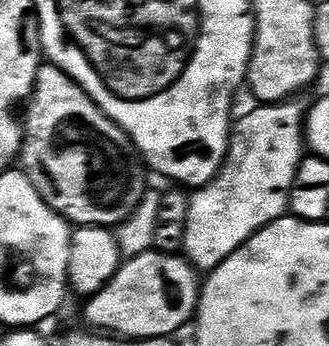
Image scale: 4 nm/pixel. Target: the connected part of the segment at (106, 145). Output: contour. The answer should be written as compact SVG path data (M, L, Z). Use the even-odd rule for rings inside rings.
M43 65L39 69L37 85L33 88L32 99L28 100L28 107L29 116L23 119L19 163L31 185L35 185L39 197L43 197L45 204L70 225L116 229L137 208L147 190L146 172L135 158L135 148L125 130L112 123L71 76L52 65Z

